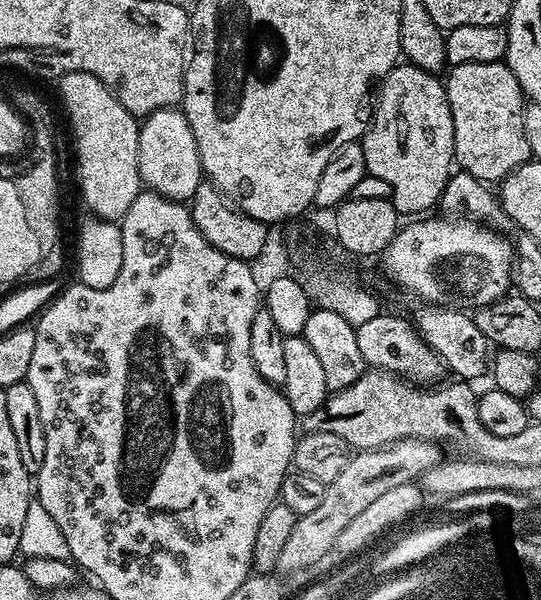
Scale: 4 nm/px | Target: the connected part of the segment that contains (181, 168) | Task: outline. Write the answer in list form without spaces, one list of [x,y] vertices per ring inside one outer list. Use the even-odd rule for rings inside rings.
[[[179,107],[159,108],[143,117],[138,134],[138,166],[140,179],[151,191],[168,200],[191,201],[202,183],[198,142],[194,142],[194,130]]]

